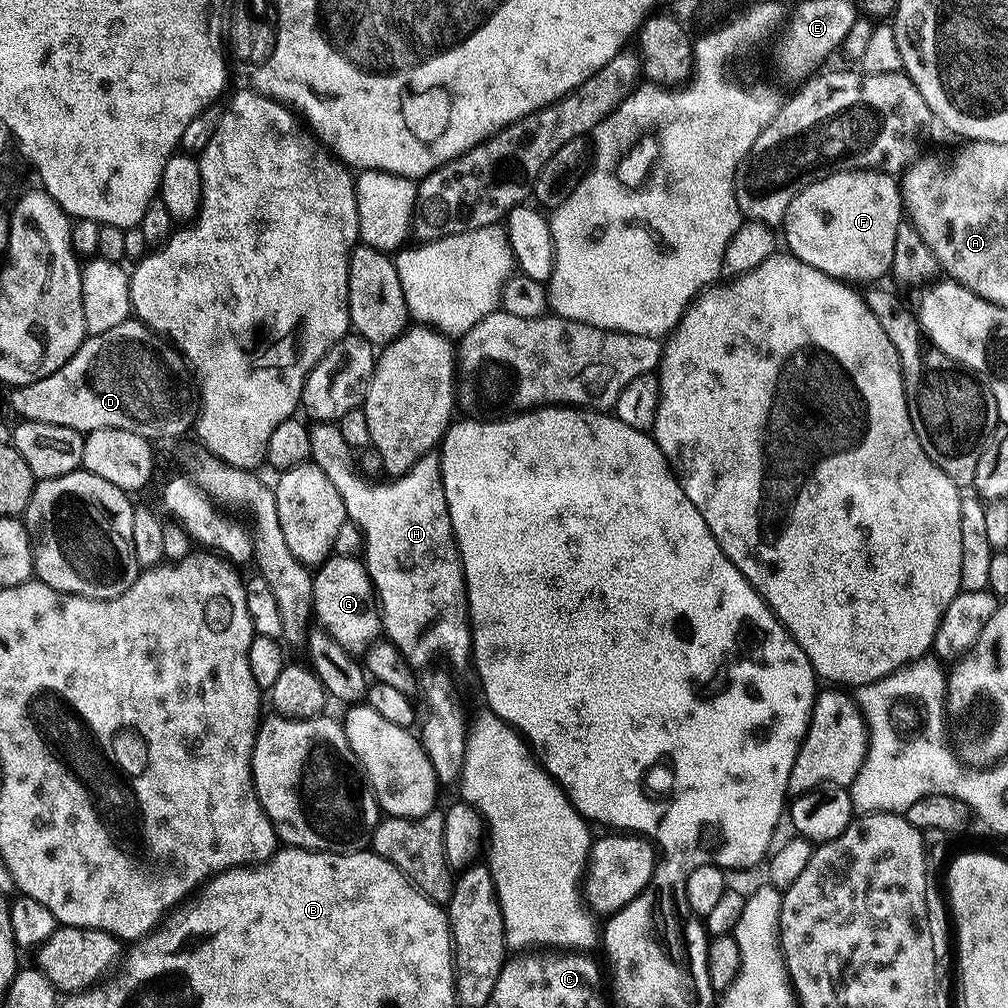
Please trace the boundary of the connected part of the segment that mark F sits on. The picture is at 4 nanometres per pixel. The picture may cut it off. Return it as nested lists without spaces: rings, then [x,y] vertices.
[[[857,168],[850,172],[835,172],[821,180],[815,180],[810,186],[806,186],[793,198],[790,206],[784,215],[782,225],[782,240],[788,243],[787,251],[793,256],[797,256],[802,262],[822,270],[826,275],[833,276],[835,280],[845,282],[856,282],[852,280],[880,280],[887,277],[892,270],[892,259],[894,258],[894,242],[898,234],[898,226],[902,222],[902,201],[900,199],[900,186],[895,175],[884,170],[873,170],[871,168]]]

